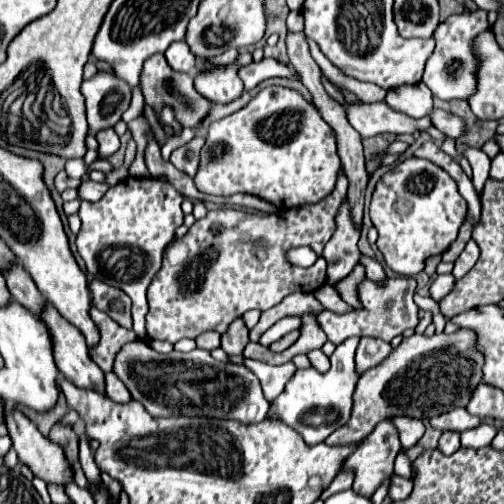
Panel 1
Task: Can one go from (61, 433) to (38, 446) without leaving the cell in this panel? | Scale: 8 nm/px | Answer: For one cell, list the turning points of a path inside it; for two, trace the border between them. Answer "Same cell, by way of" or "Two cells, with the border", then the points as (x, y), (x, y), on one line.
Two cells, with the border (49, 437), (52, 442), (55, 442), (64, 451), (64, 456), (73, 472), (73, 481)

